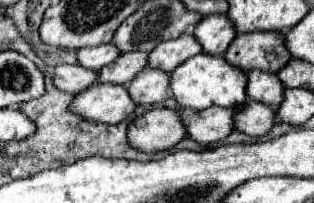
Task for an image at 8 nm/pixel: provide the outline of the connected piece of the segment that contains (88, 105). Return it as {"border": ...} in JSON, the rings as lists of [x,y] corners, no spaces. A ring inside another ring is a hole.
{"border":[[[98,85],[80,91],[72,99],[70,111],[88,119],[92,123],[120,123],[130,117],[136,109],[136,103],[130,99],[128,91],[122,85]]]}

